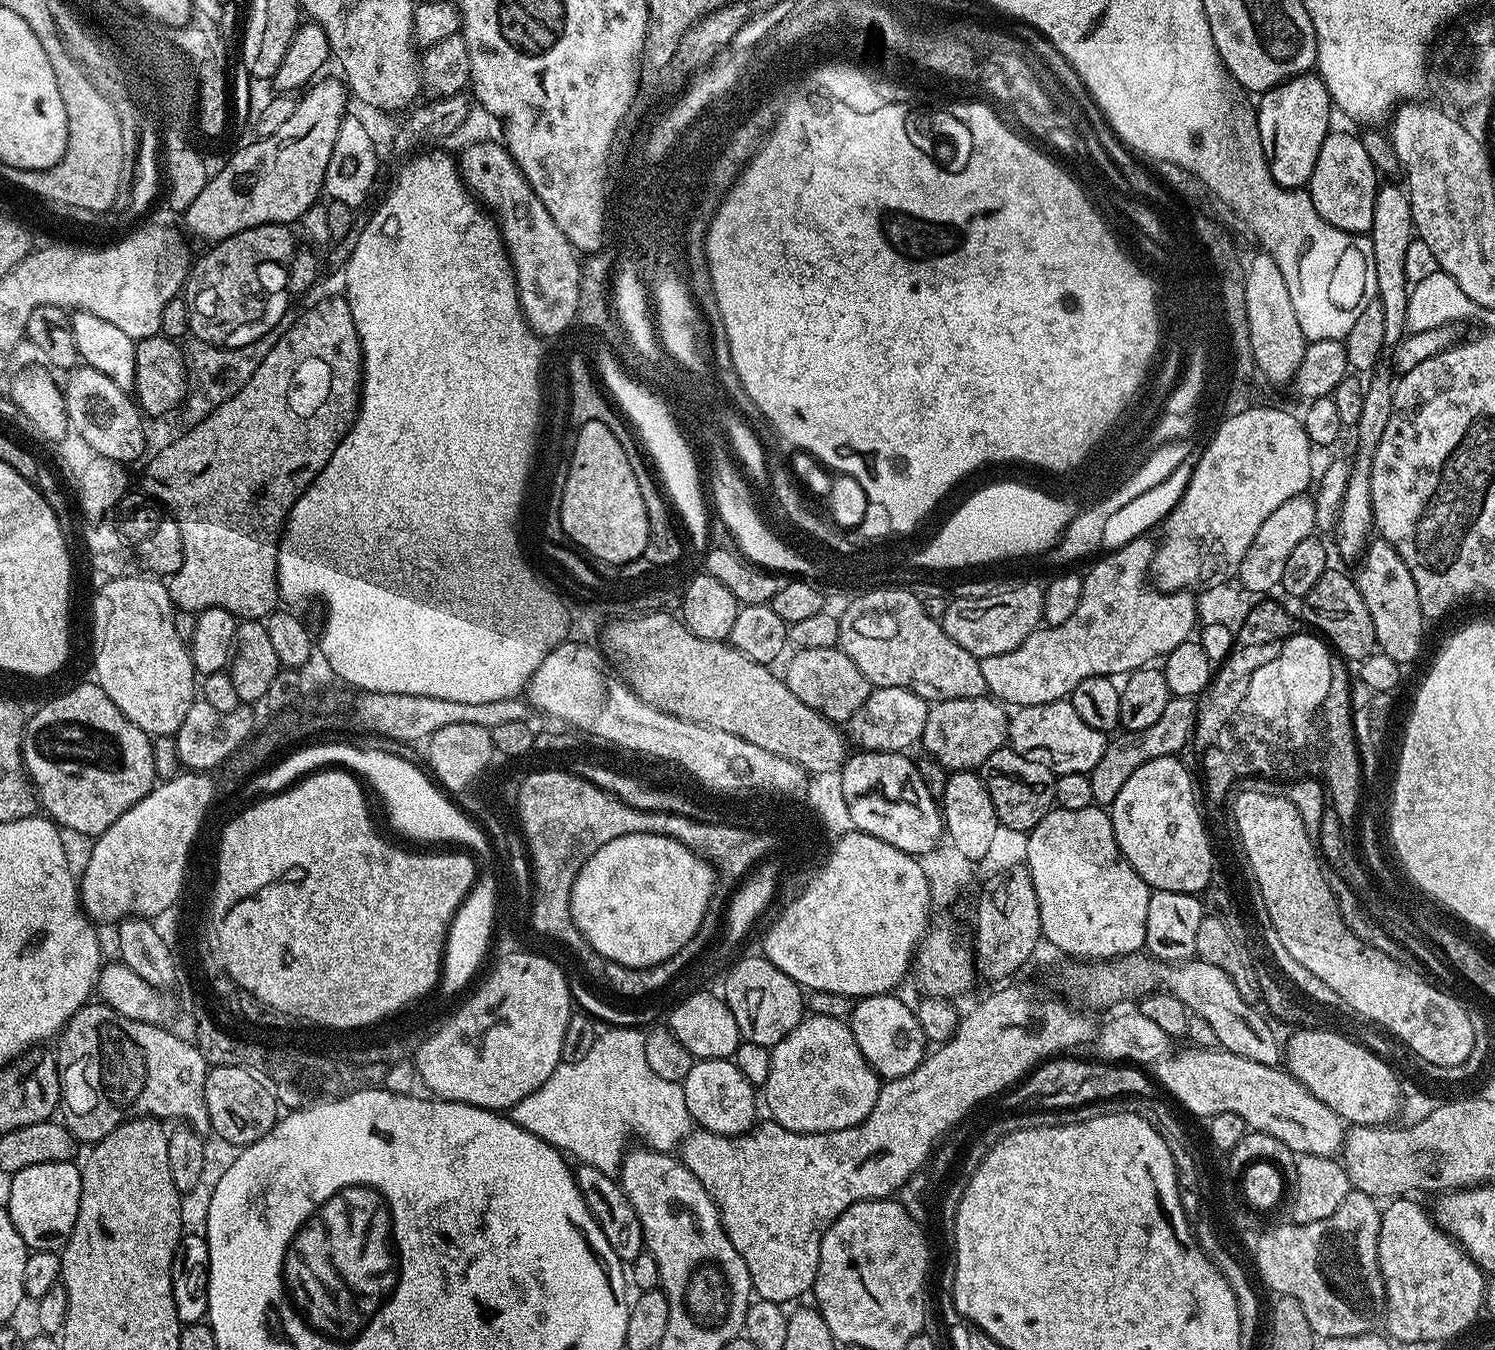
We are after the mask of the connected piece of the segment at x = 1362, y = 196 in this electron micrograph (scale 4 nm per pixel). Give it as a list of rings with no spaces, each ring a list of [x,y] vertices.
[[[1329,131],[1327,138],[1322,142],[1322,150],[1318,150],[1318,162],[1314,162],[1312,176],[1306,185],[1308,195],[1312,197],[1313,206],[1318,214],[1329,223],[1343,232],[1353,234],[1368,234],[1372,231],[1374,222],[1374,206],[1378,189],[1378,173],[1370,162],[1370,154],[1366,154],[1366,146],[1359,135],[1351,136],[1348,132]]]

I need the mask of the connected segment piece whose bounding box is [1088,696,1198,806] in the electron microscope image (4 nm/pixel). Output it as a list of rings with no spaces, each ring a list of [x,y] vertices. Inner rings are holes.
[[[1173,696],[1172,701],[1166,706],[1166,710],[1162,710],[1158,722],[1154,722],[1154,726],[1146,726],[1146,730],[1141,732],[1124,732],[1117,735],[1115,737],[1117,740],[1113,744],[1111,741],[1105,747],[1098,766],[1094,766],[1088,776],[1093,805],[1111,806],[1114,798],[1118,798],[1118,790],[1122,790],[1122,786],[1126,786],[1126,778],[1130,778],[1130,774],[1134,774],[1134,770],[1138,770],[1138,766],[1142,766],[1154,758],[1180,754],[1180,751],[1193,739],[1197,707],[1197,701],[1193,697]]]

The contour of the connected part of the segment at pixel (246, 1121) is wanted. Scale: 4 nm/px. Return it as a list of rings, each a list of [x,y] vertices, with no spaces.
[[[218,1065],[209,1067],[204,1083],[204,1111],[208,1114],[208,1124],[217,1136],[237,1146],[247,1146],[261,1140],[276,1125],[278,1103],[276,1093],[251,1068],[238,1065]]]

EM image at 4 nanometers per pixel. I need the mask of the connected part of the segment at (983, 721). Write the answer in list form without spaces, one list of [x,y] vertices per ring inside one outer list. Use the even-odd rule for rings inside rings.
[[[980,697],[974,699],[948,699],[935,701],[928,709],[926,726],[921,736],[921,749],[925,749],[935,763],[945,771],[973,771],[984,764],[986,758],[994,750],[1003,747],[1007,737],[1007,713],[1005,709],[992,698]]]

